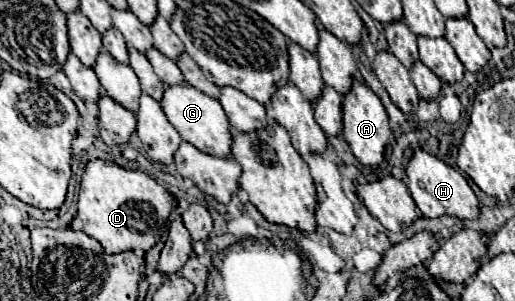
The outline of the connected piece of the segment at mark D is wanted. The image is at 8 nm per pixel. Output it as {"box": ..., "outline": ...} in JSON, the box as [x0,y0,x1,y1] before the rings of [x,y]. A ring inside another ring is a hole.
{"box":[78,161,172,253],"outline":[[[88,161],[80,181],[78,217],[84,223],[82,231],[100,241],[106,253],[148,251],[160,241],[172,209],[172,195],[150,175],[124,169],[112,161]]]}

